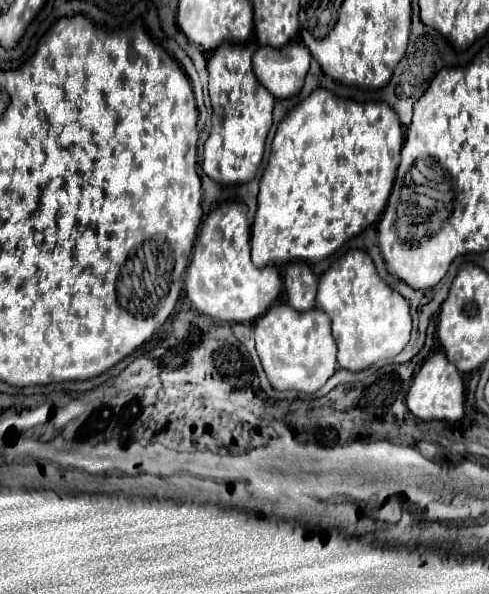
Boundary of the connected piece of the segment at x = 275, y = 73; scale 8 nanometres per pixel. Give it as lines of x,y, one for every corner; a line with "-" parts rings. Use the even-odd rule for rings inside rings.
291,42
283,48
259,46
253,54
257,80
275,96
275,100
293,98
301,92
309,62
311,54
301,42

